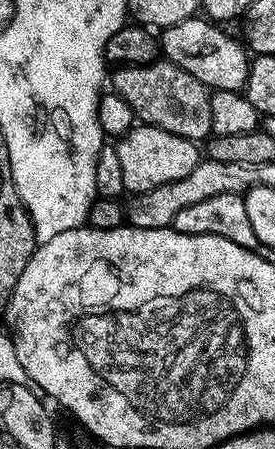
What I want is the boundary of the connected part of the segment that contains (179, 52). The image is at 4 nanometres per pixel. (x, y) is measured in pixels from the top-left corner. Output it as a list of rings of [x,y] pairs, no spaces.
[[[205,17],[185,19],[165,28],[160,35],[160,51],[184,73],[192,73],[211,92],[242,91],[246,85],[251,56],[241,42],[221,31],[217,22]]]

